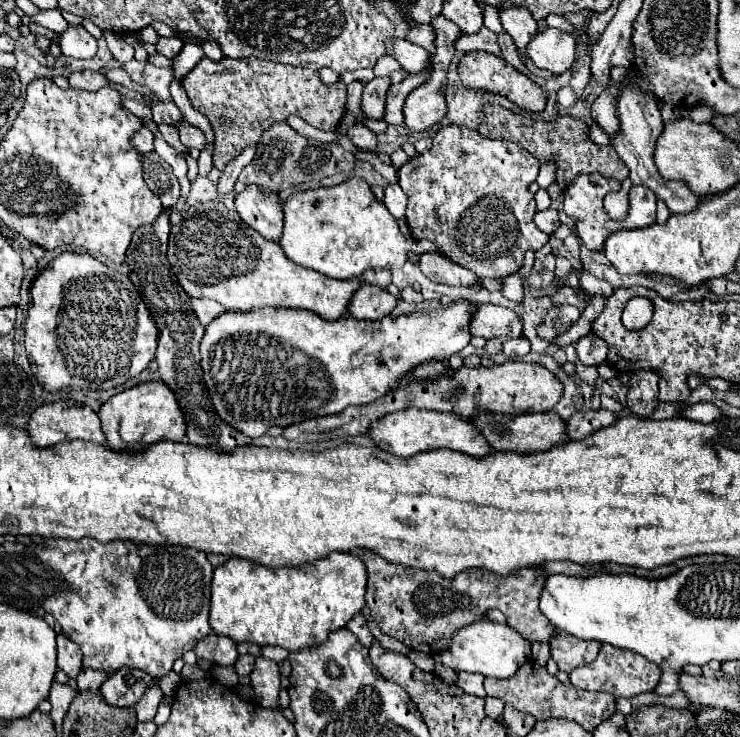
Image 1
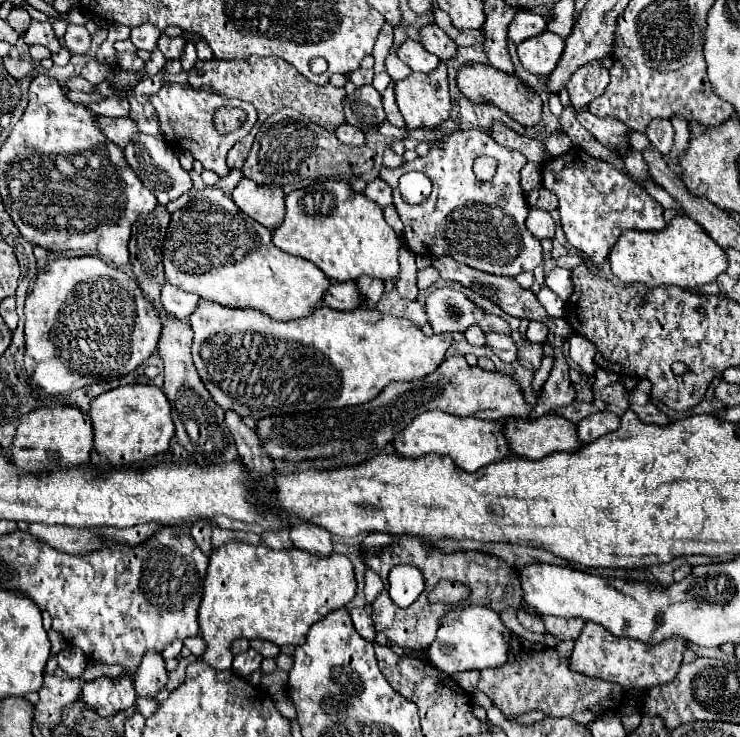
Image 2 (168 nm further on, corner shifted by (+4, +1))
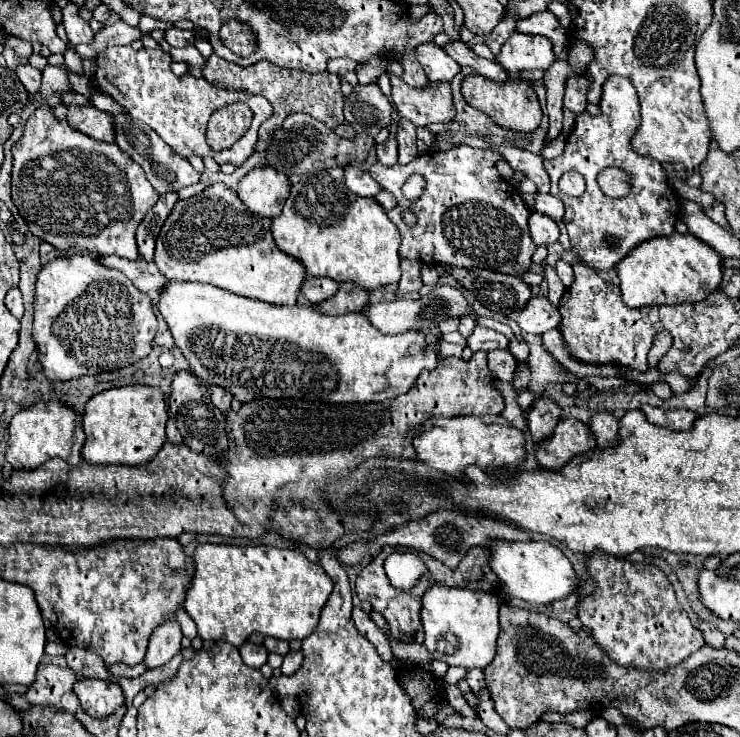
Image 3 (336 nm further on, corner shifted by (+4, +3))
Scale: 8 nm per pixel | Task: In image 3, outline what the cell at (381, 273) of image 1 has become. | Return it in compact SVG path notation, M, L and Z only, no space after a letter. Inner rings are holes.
M342 282L336 294L332 294L322 304L316 304L314 310L318 310L320 314L334 314L334 316L346 312L358 312L362 310L362 306L366 306L368 294L370 292L366 290L358 290L358 286L350 286L350 282Z

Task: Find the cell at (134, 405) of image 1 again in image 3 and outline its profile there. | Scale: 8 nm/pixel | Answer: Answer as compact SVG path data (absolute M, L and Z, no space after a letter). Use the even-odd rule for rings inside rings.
M126 386L126 388L110 388L106 392L96 394L94 398L88 400L82 416L82 428L86 434L86 442L82 446L82 460L88 464L114 464L114 466L144 466L148 464L158 450L166 442L166 428L168 422L168 412L164 404L164 394L158 388L152 386Z

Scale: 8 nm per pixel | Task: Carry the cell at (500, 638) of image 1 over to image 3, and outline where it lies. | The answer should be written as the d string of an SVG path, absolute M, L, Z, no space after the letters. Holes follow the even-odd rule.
M440 582L428 586L422 596L420 620L424 628L424 646L434 656L448 666L464 668L484 668L492 662L496 654L498 638L498 608L500 600L490 592L474 592L470 588L452 588Z

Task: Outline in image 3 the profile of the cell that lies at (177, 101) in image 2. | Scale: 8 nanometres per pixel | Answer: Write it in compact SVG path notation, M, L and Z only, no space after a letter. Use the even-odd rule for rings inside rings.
M112 46L102 50L96 56L96 74L92 78L94 88L100 92L108 94L116 104L120 104L132 118L138 118L146 122L152 130L160 134L160 138L174 148L176 154L188 158L192 154L198 156L212 156L218 164L232 162L240 166L248 156L254 154L256 150L256 140L258 140L258 128L264 120L272 116L272 104L258 94L238 90L224 90L218 86L208 84L204 78L196 78L192 74L184 74L182 78L174 76L170 70L170 54L162 52L160 48L148 50L140 48L134 50L132 46ZM182 80L182 82L180 82ZM232 102L246 102L248 108L252 110L252 126L246 134L246 146L232 146L222 152L214 152L206 144L206 124L210 116ZM184 144L184 146L180 146Z

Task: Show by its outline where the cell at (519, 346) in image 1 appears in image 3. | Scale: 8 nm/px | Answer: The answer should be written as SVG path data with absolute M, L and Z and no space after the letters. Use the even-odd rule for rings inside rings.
M476 326L474 332L466 338L468 342L468 348L472 352L478 352L478 350L496 350L496 348L508 348L508 338L496 330L490 330L490 328L482 328L482 326Z

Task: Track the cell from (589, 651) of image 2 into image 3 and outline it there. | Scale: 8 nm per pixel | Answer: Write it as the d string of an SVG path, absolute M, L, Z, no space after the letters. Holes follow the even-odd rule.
M590 554L586 558L586 568L590 578L594 580L594 590L580 602L578 618L582 620L584 628L590 628L594 640L602 650L620 666L636 666L636 668L650 668L650 670L664 670L682 662L694 650L704 644L704 638L698 628L692 626L688 614L676 600L674 588L670 580L658 566L644 564L644 562L628 562L608 554Z

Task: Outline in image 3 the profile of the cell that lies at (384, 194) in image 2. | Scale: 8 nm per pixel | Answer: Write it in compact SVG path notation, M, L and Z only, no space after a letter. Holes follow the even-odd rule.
M344 166L344 180L346 186L358 194L358 196L376 196L382 188L378 188L378 182L374 182L374 178L370 178L368 172L356 168L356 166Z

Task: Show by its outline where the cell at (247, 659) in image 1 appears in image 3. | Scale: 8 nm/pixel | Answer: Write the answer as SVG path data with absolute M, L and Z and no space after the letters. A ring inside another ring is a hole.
M246 642L240 646L240 656L246 666L250 668L262 668L268 660L268 650L264 646L256 646L252 642Z

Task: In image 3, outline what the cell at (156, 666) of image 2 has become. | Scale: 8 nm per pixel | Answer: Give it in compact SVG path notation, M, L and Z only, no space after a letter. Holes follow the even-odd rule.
M164 620L150 636L148 640L148 652L144 662L148 668L156 668L166 664L174 654L180 652L180 640L182 640L182 630L180 624L172 620Z

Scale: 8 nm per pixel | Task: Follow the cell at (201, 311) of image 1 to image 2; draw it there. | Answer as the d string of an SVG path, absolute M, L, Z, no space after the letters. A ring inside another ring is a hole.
M164 284L160 300L162 300L164 308L166 308L172 316L188 322L190 314L198 308L200 296L198 296L198 294L184 292L184 290L180 290L180 288L174 288L172 284Z

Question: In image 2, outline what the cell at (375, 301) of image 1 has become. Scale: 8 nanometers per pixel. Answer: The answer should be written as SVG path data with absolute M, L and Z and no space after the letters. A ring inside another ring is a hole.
M348 280L348 282L334 282L324 296L324 304L334 310L352 312L356 308L362 308L364 300L356 288L356 282Z

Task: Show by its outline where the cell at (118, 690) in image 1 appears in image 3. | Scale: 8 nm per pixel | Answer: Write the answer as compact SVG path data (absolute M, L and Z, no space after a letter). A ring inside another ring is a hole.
M78 680L74 684L74 694L78 696L82 710L88 712L92 718L104 718L124 704L122 688L104 680Z

